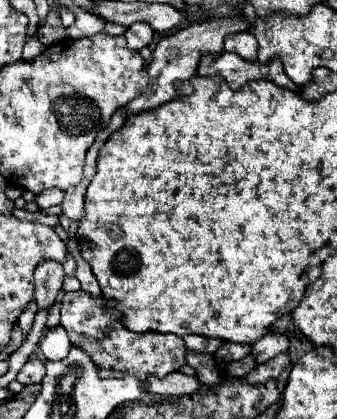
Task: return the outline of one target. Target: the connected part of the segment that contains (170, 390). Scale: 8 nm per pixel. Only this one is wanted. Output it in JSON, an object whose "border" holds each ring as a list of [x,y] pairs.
{"border":[[[171,372],[165,378],[149,378],[149,390],[151,394],[161,396],[189,396],[199,390],[197,376],[185,376],[183,372]]]}

